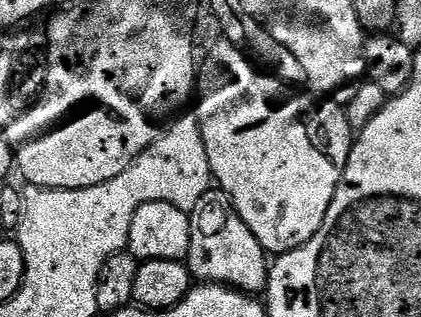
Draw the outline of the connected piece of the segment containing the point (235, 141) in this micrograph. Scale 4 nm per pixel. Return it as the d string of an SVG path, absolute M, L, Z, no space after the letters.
M221 40L210 52L205 71L202 74L200 71L201 103L195 117L201 126L213 182L233 201L243 224L251 228L262 248L270 255L280 256L307 245L315 232L319 232L345 171L355 132L349 126L346 111L342 107L340 110L333 100L294 92L288 85L279 84L273 76L261 78L260 72L248 60L246 51L240 46Z

